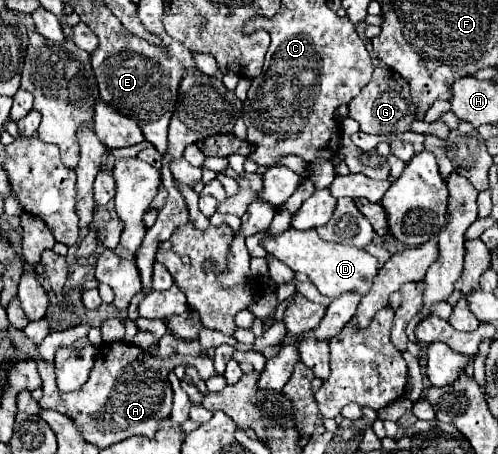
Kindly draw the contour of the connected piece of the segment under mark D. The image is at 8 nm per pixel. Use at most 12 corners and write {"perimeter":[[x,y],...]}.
{"perimeter":[[316,229],[268,235],[262,247],[330,299],[366,295],[380,265]]}

